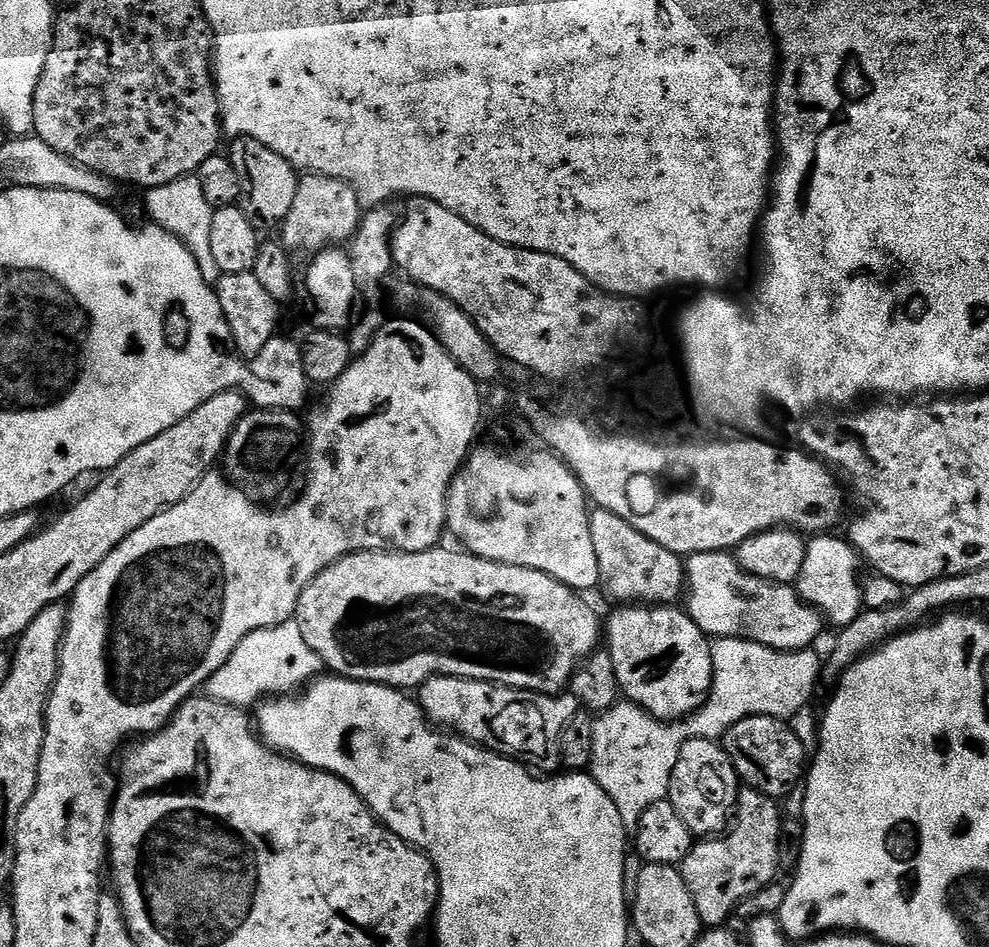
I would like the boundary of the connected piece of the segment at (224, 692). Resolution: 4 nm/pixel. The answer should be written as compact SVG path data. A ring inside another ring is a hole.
M295 622L279 624L246 634L230 658L226 658L224 665L208 679L206 696L219 704L248 710L259 705L265 698L280 698L303 689L317 679L321 672L318 654L306 646L306 638L302 638L300 627Z

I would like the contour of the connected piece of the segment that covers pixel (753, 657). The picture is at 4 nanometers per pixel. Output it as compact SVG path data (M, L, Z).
M738 638L717 639L712 644L712 661L714 674L708 701L699 712L679 722L654 718L647 710L631 702L618 702L610 710L601 712L595 717L594 758L590 775L598 782L598 786L602 786L602 790L606 790L610 802L618 806L618 814L622 814L625 828L634 830L640 825L642 814L646 814L646 810L650 810L654 802L668 799L668 787L672 781L674 766L678 766L682 746L687 740L723 741L724 736L734 725L751 716L792 718L788 716L798 715L811 702L812 695L816 692L816 683L820 680L820 672L822 676L822 656L819 656L816 650L779 652Z

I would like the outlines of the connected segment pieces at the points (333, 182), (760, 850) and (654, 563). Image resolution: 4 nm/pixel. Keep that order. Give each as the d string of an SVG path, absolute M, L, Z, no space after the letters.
M308 174L300 180L298 190L294 194L294 206L290 206L290 214L283 222L283 245L296 252L315 254L329 246L344 246L359 230L362 209L358 202L358 194L346 182L329 176Z
M744 786L740 789L738 807L734 813L734 827L719 838L704 838L693 843L690 854L679 865L682 878L694 898L694 906L698 906L701 925L705 929L723 928L729 922L732 911L739 909L745 900L749 900L758 890L777 879L776 871L781 871L780 863L780 826L782 808L773 797L762 794L758 790Z
M605 508L591 513L590 534L594 538L594 554L598 554L598 570L605 588L624 606L672 606L686 592L686 564L666 546L658 546L650 538L638 534L630 522L610 514Z

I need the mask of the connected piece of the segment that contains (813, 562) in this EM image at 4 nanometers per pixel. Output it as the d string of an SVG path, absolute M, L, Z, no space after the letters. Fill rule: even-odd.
M816 534L807 541L806 558L802 562L800 577L794 587L811 608L817 608L829 625L836 624L837 629L850 626L862 610L862 584L856 581L856 571L862 565L862 557L847 539L840 540L836 534Z

